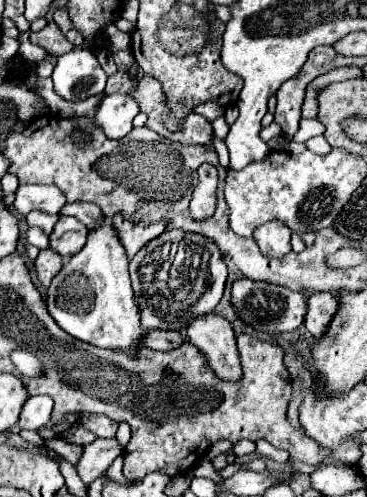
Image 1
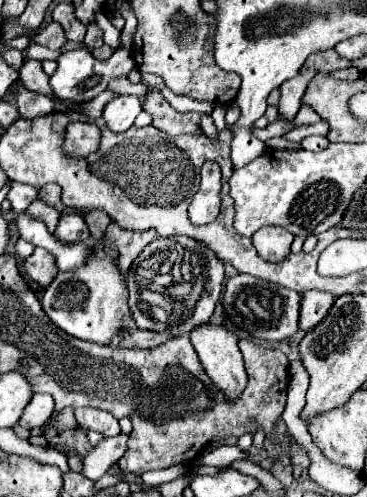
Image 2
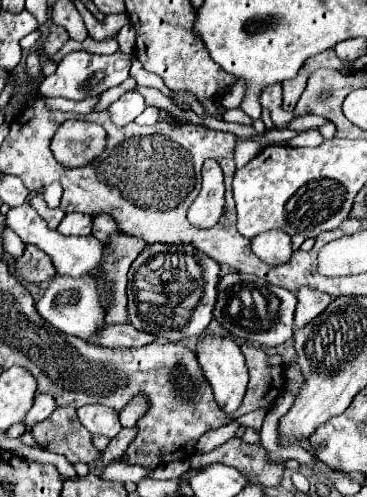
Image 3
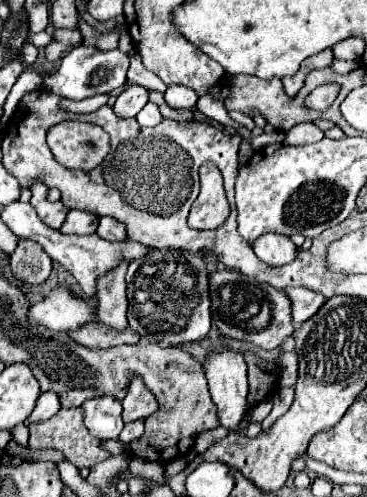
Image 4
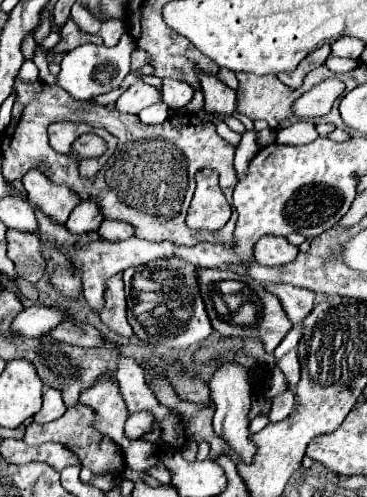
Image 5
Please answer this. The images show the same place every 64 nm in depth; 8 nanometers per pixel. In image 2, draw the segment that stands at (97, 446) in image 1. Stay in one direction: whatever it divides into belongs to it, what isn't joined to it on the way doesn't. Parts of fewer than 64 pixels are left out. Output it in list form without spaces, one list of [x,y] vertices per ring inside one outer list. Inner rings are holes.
[[[118,434],[114,438],[104,438],[92,452],[82,460],[84,470],[82,474],[90,480],[98,480],[102,474],[108,472],[112,464],[116,464],[128,448],[128,434]]]

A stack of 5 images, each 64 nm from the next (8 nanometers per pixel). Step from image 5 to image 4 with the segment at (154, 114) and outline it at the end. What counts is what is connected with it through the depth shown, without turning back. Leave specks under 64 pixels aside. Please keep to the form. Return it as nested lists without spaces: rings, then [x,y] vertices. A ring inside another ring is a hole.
[[[148,102],[148,104],[138,113],[136,119],[141,126],[154,127],[163,120],[163,117],[159,107],[152,102]]]

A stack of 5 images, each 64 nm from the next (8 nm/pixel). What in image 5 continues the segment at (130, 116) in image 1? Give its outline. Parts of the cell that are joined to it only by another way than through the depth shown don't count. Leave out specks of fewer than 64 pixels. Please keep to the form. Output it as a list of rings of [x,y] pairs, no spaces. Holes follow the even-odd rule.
[[[136,82],[116,100],[116,108],[126,114],[138,114],[156,102],[160,102],[160,90],[146,82]]]

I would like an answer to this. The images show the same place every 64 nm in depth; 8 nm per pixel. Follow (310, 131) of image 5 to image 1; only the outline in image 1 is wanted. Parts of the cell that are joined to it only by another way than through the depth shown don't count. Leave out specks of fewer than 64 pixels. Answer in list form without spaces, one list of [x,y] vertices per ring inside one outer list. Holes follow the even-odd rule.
[[[314,136],[306,142],[306,148],[312,150],[314,154],[328,154],[328,150],[332,150],[332,146],[326,142],[324,136]]]

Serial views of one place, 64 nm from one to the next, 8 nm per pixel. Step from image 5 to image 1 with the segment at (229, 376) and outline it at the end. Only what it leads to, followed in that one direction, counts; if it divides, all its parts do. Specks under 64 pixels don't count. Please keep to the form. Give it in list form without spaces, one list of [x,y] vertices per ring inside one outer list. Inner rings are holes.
[[[208,314],[198,320],[192,320],[188,326],[188,340],[194,344],[206,358],[212,372],[218,380],[240,382],[242,366],[240,354],[236,348],[236,334],[226,318]]]

